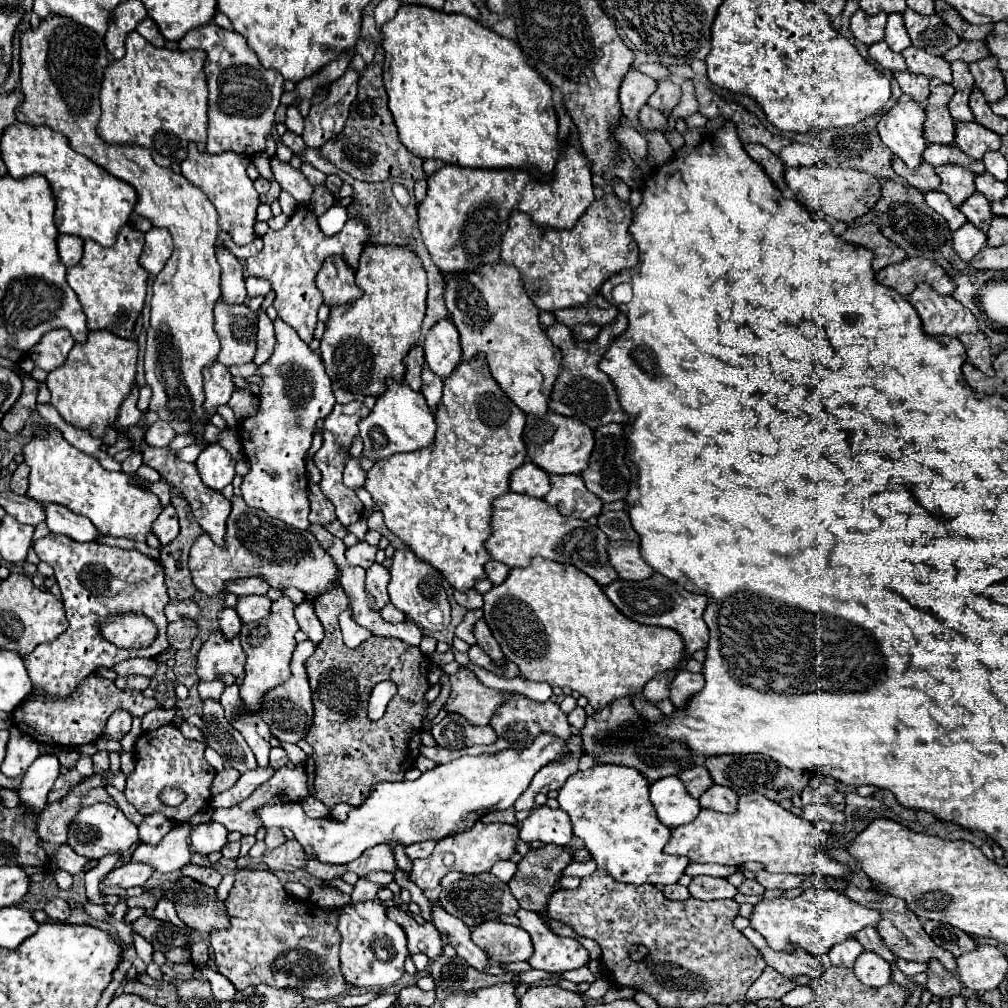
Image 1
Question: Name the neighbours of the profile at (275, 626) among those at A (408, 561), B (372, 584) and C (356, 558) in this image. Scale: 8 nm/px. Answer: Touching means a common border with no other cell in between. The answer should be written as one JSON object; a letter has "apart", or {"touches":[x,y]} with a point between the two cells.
{"A":"apart","B":"apart","C":"apart"}

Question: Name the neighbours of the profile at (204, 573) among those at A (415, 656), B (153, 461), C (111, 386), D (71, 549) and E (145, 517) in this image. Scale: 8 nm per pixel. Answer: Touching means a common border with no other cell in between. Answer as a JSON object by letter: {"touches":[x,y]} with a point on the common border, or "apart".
{"A":{"touches":[327,592]},"B":{"touches":[225,529]},"C":"apart","D":"apart","E":"apart"}

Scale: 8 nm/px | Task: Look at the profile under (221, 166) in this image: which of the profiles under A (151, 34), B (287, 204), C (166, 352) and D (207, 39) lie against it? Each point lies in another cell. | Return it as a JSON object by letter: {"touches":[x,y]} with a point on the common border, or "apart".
{"A":"apart","B":"apart","C":{"touches":[205,195]},"D":{"touches":[228,151]}}

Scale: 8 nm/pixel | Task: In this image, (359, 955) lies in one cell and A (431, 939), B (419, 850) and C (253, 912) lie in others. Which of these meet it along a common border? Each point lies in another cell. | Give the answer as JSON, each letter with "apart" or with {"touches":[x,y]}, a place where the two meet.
{"A":{"touches":[401,929]},"B":"apart","C":{"touches":[339,951]}}

